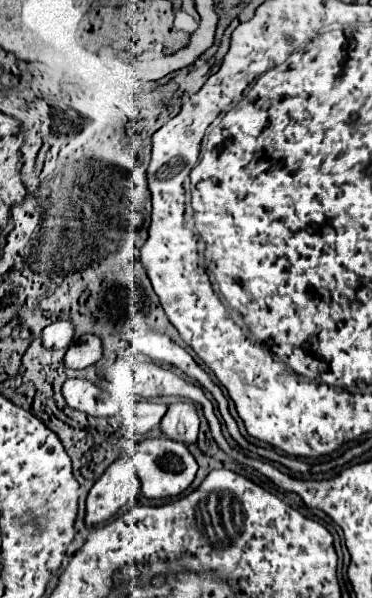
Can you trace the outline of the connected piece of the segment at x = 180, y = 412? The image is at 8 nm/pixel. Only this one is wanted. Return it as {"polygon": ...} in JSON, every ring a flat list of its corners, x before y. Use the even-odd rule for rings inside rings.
{"polygon":[[187,402,171,404,165,416,161,418,159,430,169,440,177,440,187,446,195,444,199,432,199,416,195,412,195,406]]}

